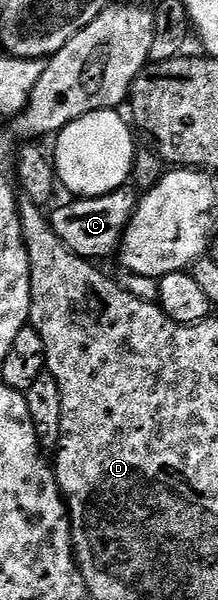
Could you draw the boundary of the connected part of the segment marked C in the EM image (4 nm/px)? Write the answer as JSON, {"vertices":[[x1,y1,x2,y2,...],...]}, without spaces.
{"vertices":[[126,186,116,188,114,192,106,196,90,196,88,198,70,199,70,204,58,203,51,212,53,232,75,254,79,254,85,260,101,262,104,256,109,256,118,251,121,239,129,228,135,210,139,192,136,187]]}

